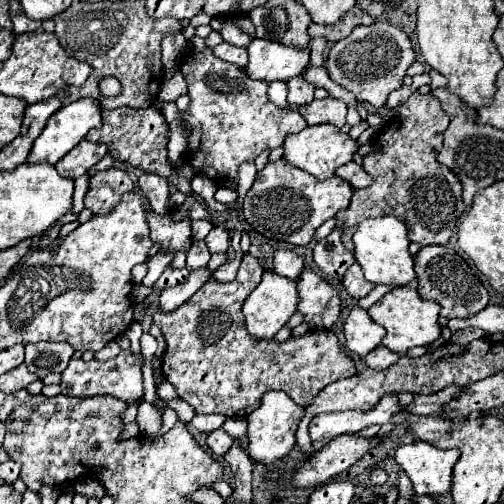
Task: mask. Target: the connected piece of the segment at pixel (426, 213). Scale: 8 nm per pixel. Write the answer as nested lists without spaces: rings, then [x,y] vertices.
[[[412,93],[396,107],[394,121],[374,135],[374,149],[368,157],[364,157],[364,169],[372,175],[374,183],[368,189],[354,191],[346,211],[336,213],[336,221],[344,229],[342,243],[346,249],[348,245],[354,245],[352,233],[356,231],[356,225],[380,215],[394,215],[404,221],[408,239],[422,247],[448,243],[454,227],[466,211],[460,197],[462,185],[458,177],[436,161],[436,155],[442,149],[442,133],[448,123],[450,117],[432,95]]]

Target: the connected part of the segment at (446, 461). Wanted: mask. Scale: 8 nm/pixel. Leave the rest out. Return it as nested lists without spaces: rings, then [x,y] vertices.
[[[422,441],[402,445],[394,453],[394,461],[412,481],[416,495],[448,493],[452,485],[452,467],[458,457],[458,449],[438,449]]]

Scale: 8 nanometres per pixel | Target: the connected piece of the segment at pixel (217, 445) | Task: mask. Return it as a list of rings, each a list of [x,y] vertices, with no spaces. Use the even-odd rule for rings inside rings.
[[[218,429],[218,431],[208,435],[208,447],[218,457],[224,457],[228,453],[228,449],[232,447],[232,443],[234,443],[234,439],[226,431],[222,431],[222,429]]]

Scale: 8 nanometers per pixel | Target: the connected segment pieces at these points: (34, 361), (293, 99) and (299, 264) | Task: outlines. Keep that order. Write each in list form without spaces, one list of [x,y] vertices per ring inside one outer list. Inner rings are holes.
[[[28,343],[26,367],[42,379],[48,373],[62,373],[72,355],[74,349],[68,343]]]
[[[292,77],[292,81],[288,81],[286,85],[288,85],[288,103],[300,107],[314,99],[314,85],[308,83],[304,77]]]
[[[276,249],[274,251],[274,271],[288,279],[298,279],[300,271],[304,269],[304,261],[298,253],[290,249]]]

